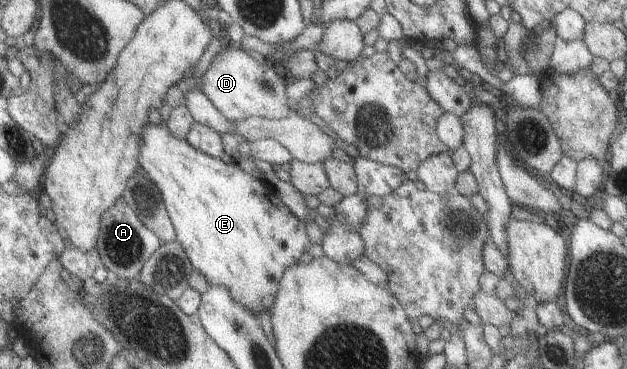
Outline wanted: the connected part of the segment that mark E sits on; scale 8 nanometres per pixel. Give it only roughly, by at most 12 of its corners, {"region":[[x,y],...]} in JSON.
{"region":[[145,126],[177,241],[256,315],[307,259],[274,186]]}

